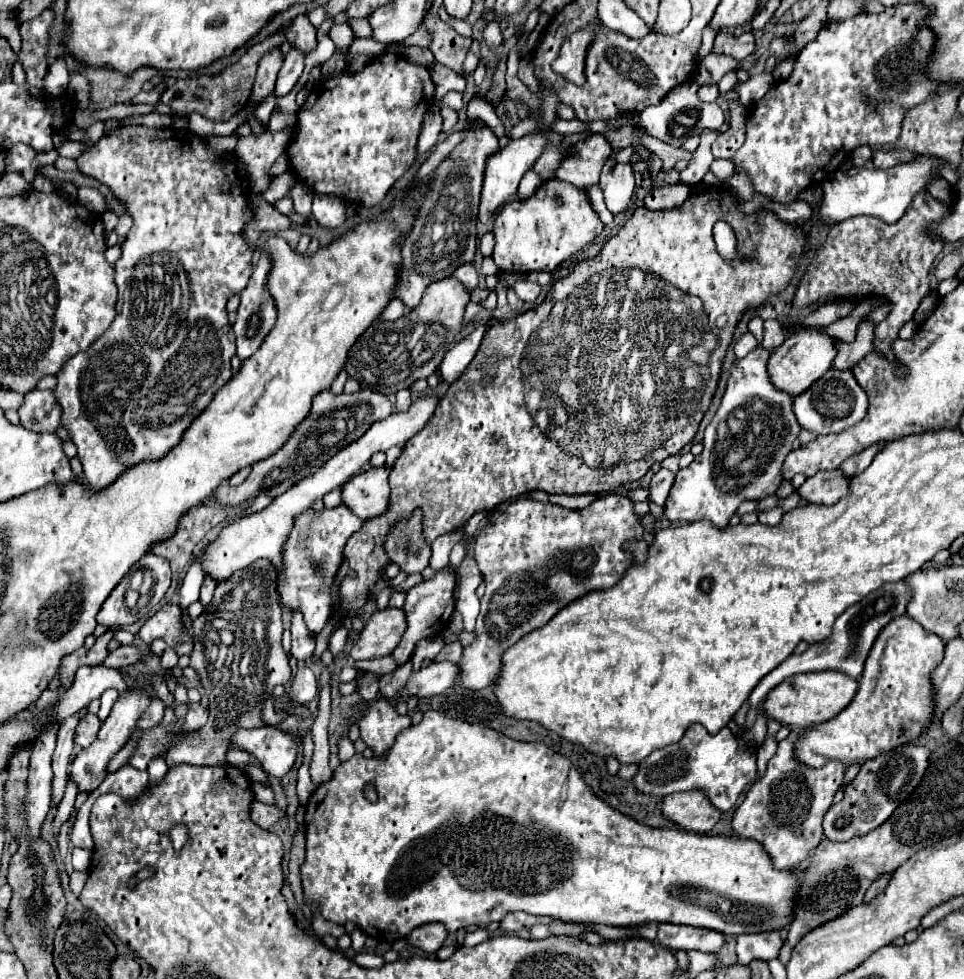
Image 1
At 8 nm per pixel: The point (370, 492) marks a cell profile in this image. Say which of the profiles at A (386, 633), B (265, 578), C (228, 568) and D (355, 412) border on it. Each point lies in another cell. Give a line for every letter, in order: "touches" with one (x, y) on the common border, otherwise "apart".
A: apart
B: apart
C: touches (349, 479)
D: apart

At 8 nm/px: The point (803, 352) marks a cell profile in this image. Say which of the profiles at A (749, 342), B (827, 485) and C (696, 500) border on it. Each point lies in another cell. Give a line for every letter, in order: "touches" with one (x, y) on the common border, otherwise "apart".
A: apart
B: apart
C: touches (772, 382)

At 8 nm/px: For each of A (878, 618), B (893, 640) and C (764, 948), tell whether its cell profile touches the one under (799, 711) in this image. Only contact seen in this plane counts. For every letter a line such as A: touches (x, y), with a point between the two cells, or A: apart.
A: touches (807, 673)
B: touches (838, 714)
C: apart

